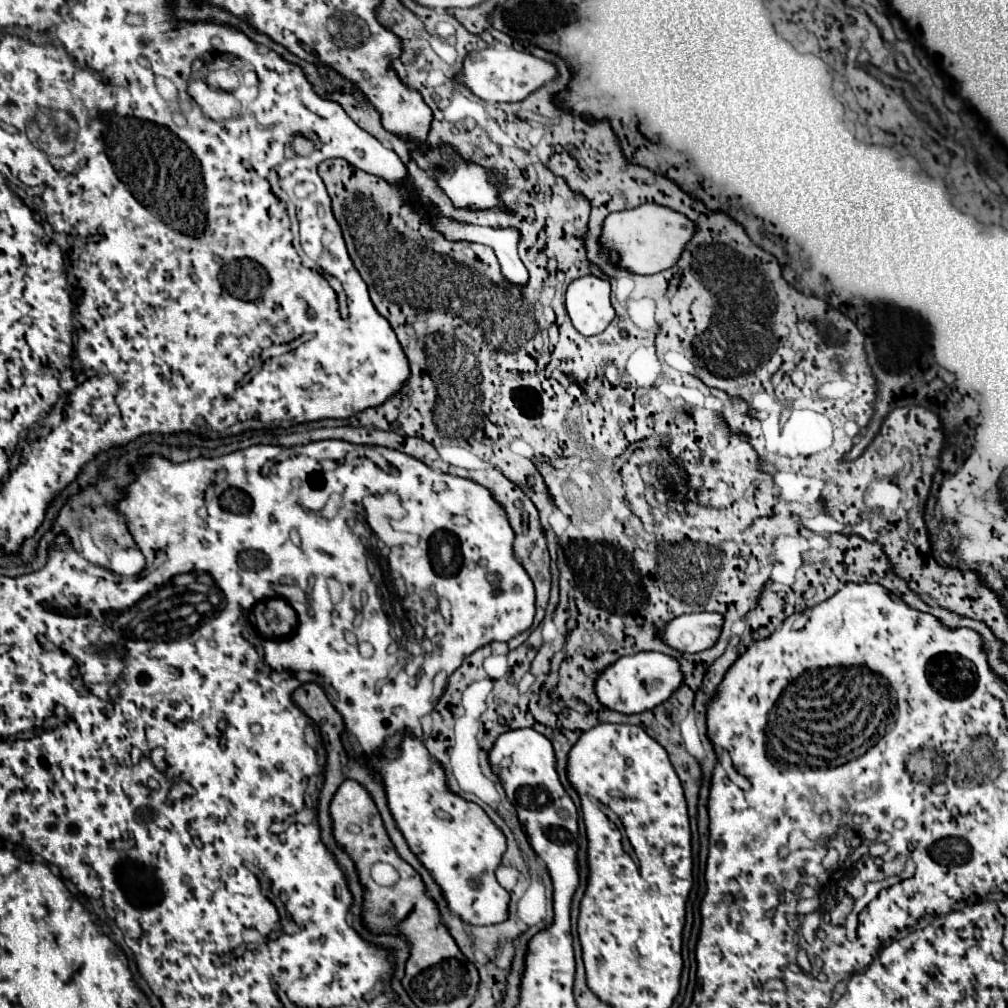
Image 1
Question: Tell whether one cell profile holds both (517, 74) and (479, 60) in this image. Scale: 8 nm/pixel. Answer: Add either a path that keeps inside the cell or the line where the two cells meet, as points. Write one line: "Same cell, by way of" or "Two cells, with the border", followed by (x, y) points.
Same cell, by way of (496, 65)

